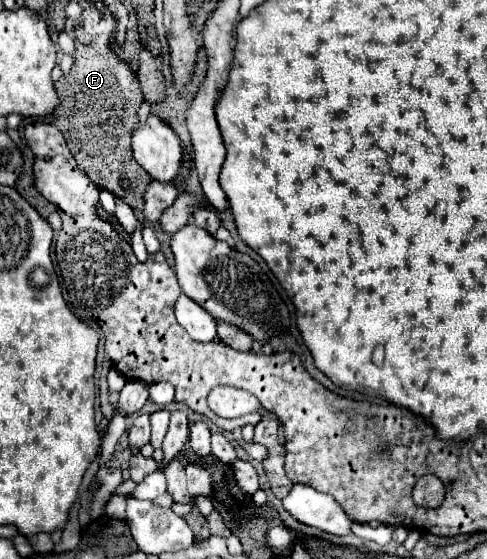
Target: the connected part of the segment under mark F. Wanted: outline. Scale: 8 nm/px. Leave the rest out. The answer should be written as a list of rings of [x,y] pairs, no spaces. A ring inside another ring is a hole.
[[[111,22],[109,26],[95,26],[95,38],[91,38],[87,44],[75,38],[77,52],[73,68],[67,76],[55,82],[55,88],[61,96],[61,106],[55,114],[41,120],[55,124],[63,132],[73,158],[99,188],[123,198],[133,210],[141,210],[143,192],[151,184],[151,176],[147,176],[147,172],[133,158],[131,132],[135,130],[135,124],[139,124],[137,110],[143,102],[143,94],[133,70],[111,52],[111,30]],[[121,172],[125,172],[131,180],[129,194],[125,194],[119,186]]]

